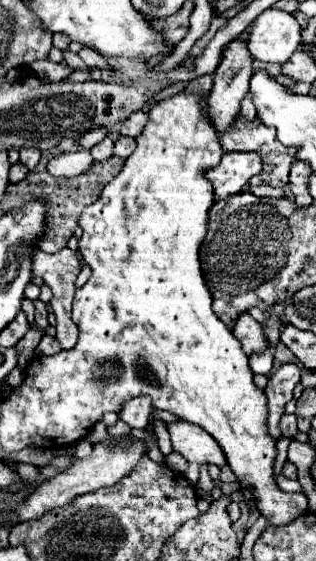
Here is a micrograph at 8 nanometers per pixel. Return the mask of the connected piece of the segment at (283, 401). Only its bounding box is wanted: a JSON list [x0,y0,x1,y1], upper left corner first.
[264,362,300,442]

